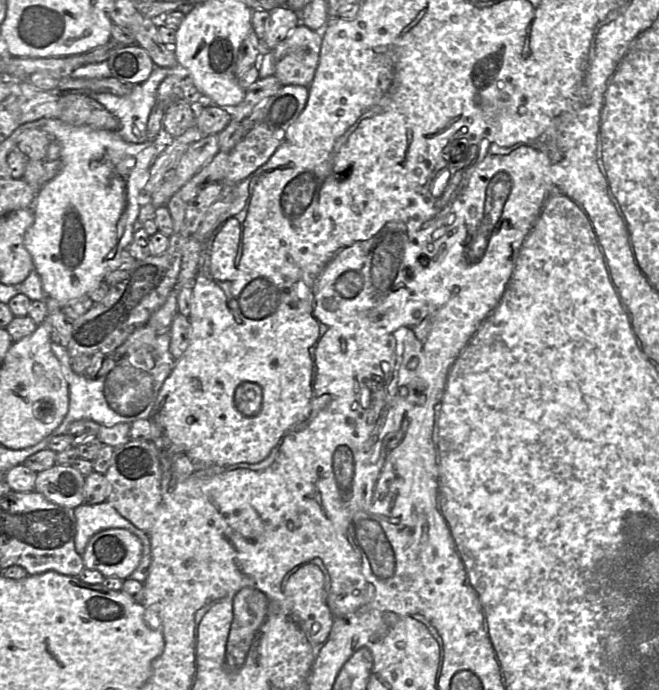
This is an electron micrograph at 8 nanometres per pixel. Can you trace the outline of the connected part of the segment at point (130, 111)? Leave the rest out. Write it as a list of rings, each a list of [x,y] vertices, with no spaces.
[[[155,65],[149,77],[132,86],[129,94],[90,93],[89,97],[103,105],[119,121],[116,133],[126,142],[143,143],[147,138],[147,122],[157,103],[157,89],[170,69]]]

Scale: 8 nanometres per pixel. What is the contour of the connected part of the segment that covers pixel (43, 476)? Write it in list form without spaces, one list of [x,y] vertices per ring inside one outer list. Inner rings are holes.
[[[57,463],[37,473],[35,491],[49,501],[74,509],[84,503],[85,476],[70,465]]]

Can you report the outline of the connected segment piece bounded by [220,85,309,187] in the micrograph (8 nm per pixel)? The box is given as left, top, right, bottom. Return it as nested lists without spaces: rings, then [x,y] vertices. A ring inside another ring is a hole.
[[[282,85],[271,97],[265,99],[241,123],[244,135],[237,145],[229,152],[228,165],[220,183],[234,186],[253,174],[264,165],[282,143],[288,128],[297,120],[304,109],[309,96],[309,89],[301,85]]]

